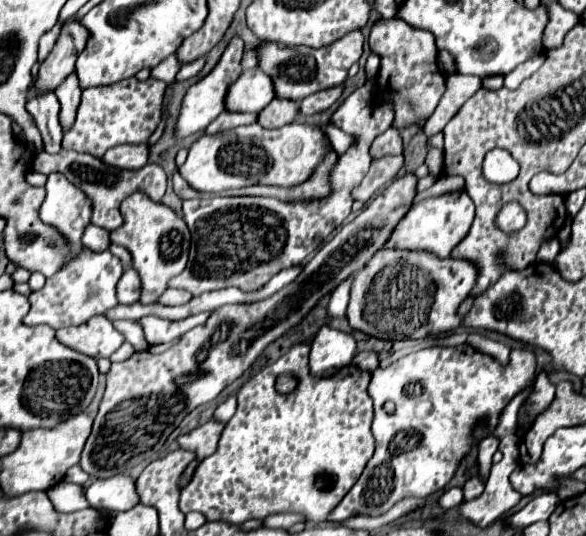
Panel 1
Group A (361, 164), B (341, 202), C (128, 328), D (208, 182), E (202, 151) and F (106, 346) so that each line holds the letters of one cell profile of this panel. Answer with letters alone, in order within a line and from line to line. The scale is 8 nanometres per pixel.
A B
C
D E
F

